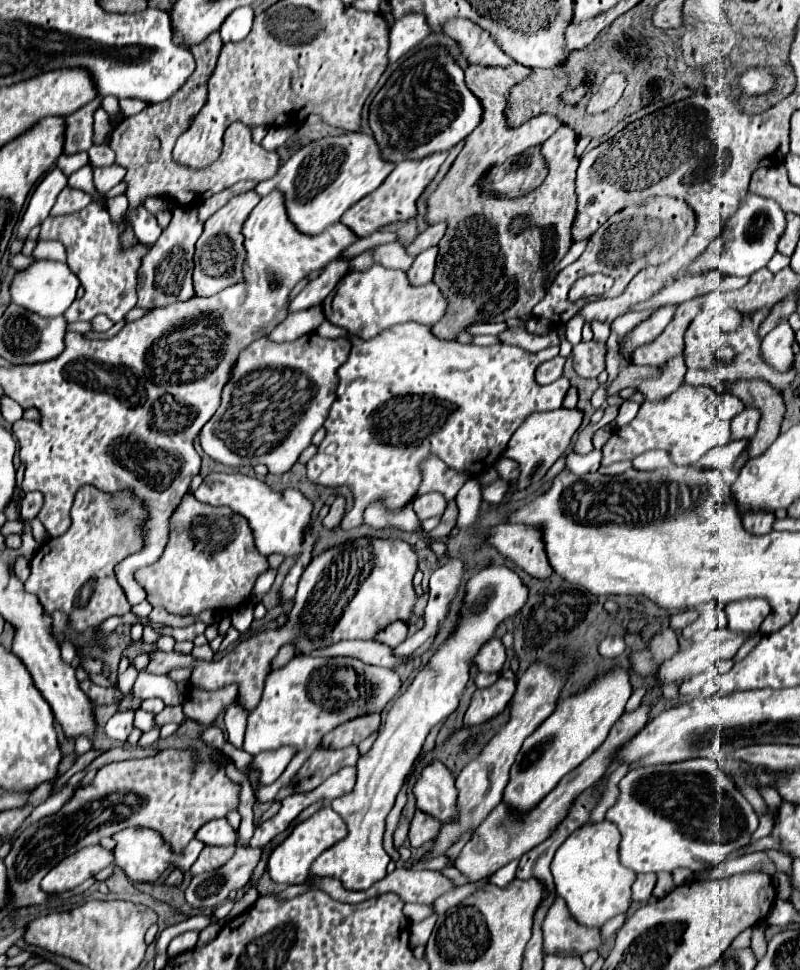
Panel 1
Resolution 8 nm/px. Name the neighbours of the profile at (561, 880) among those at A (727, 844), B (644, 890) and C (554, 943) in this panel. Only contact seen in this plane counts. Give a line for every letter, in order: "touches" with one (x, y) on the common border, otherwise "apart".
A: touches (618, 846)
B: touches (630, 890)
C: touches (573, 916)

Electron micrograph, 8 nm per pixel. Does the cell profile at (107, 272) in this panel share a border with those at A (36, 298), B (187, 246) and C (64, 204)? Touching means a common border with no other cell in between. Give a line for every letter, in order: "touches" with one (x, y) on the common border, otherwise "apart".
A: touches (73, 272)
B: touches (137, 276)
C: touches (71, 212)

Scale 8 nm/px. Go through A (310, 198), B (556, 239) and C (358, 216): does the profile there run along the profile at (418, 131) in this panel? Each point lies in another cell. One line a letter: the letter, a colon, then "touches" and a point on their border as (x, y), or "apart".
A: touches (379, 152)
B: touches (479, 103)
C: touches (420, 158)

